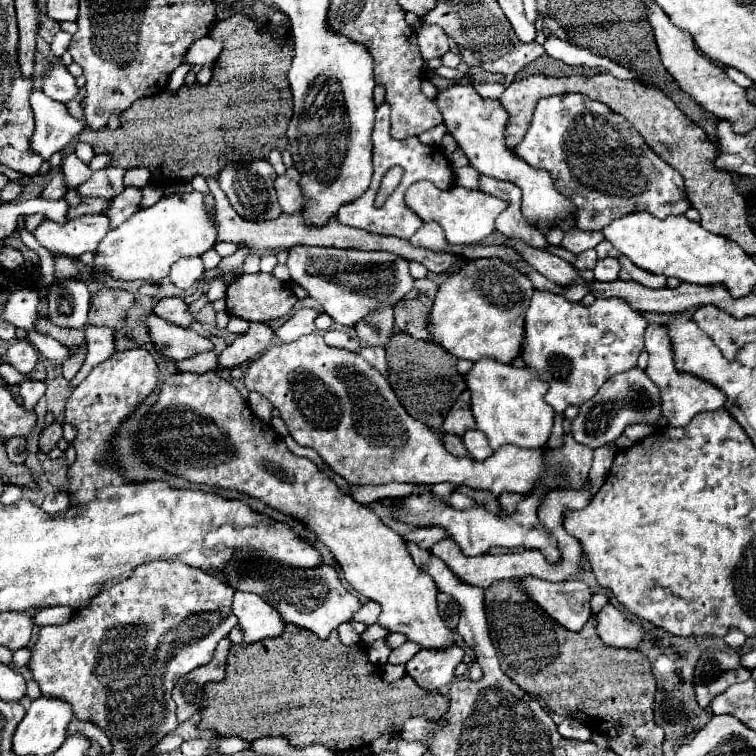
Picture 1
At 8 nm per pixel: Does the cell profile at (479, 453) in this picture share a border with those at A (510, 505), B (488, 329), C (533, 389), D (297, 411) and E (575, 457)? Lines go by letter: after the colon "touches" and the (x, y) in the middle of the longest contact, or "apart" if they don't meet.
A: apart
B: apart
C: touches (486, 438)
D: touches (483, 459)
E: apart

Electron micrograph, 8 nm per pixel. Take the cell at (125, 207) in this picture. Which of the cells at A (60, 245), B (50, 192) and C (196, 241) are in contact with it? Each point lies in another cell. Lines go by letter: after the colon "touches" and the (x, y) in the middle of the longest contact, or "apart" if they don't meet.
A: touches (109, 220)
B: apart
C: touches (126, 220)

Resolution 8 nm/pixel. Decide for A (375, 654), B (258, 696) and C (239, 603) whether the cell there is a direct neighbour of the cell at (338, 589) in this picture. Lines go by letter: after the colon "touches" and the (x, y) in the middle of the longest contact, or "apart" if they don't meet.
A: apart
B: touches (311, 631)
C: touches (267, 600)

